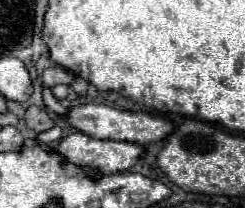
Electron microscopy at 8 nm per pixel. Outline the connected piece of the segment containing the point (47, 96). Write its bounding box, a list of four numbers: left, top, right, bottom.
[43,86,67,114]

